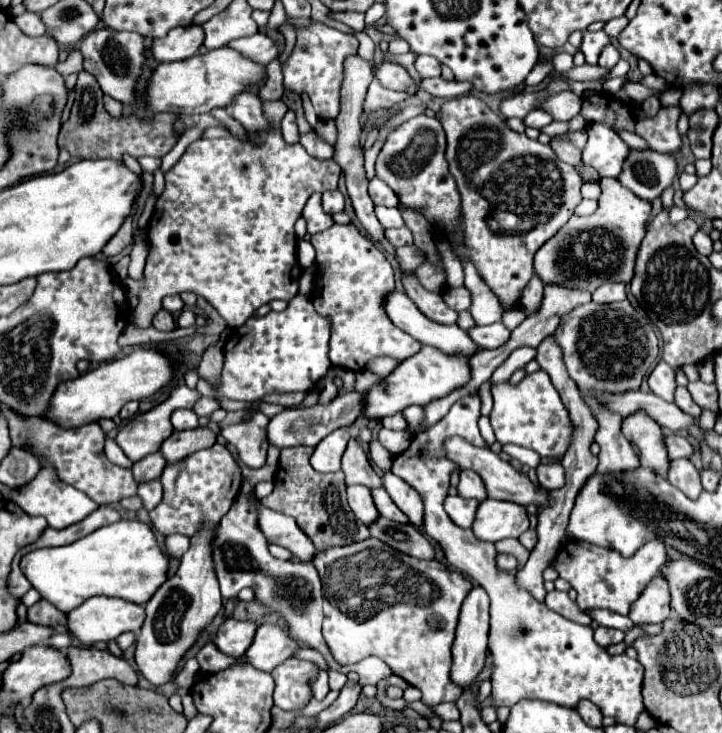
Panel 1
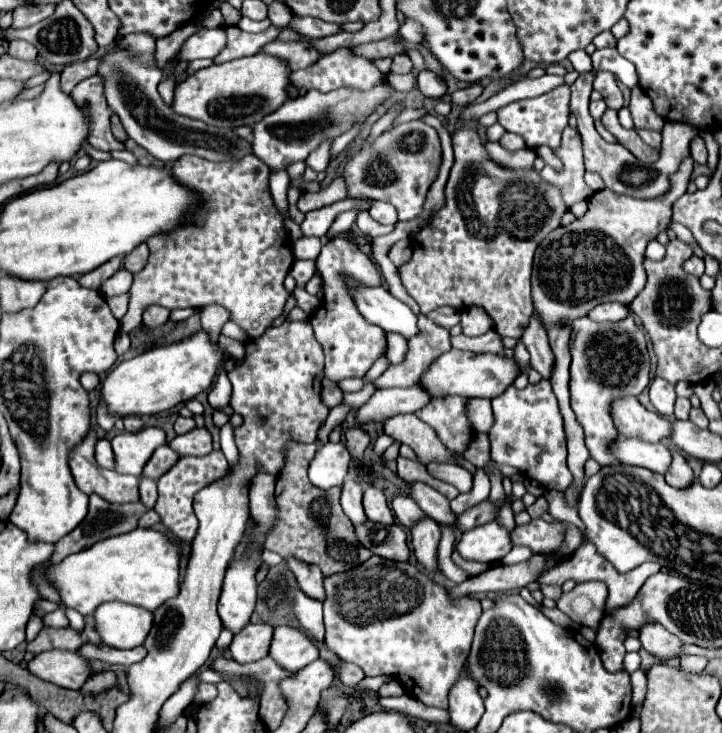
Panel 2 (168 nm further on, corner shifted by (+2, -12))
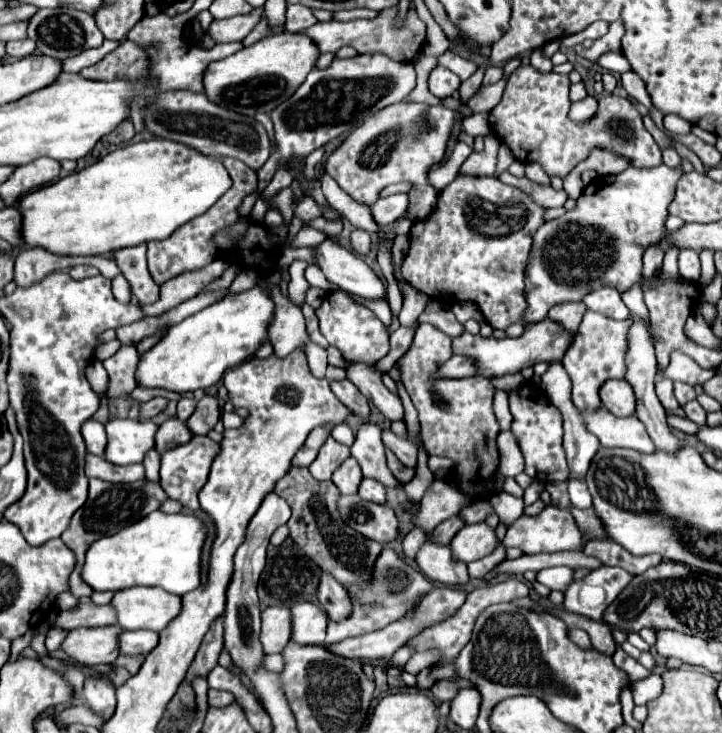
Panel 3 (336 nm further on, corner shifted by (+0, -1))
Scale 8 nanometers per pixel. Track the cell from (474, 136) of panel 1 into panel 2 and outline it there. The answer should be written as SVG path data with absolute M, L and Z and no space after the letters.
M459 126L453 136L453 152L455 152L455 162L453 162L453 168L451 168L451 174L449 174L449 180L447 180L447 186L445 186L445 206L431 218L429 226L425 226L415 238L413 238L413 258L403 264L399 268L399 276L401 276L401 282L407 290L407 294L419 304L421 308L421 314L429 314L431 310L435 308L441 308L441 306L451 306L451 308L457 308L457 310L463 310L467 306L481 306L487 310L487 314L491 316L491 320L495 320L495 332L499 332L499 336L513 336L513 338L519 338L523 328L529 324L529 316L533 314L533 300L531 300L531 284L529 284L529 278L531 278L531 266L533 266L533 256L535 256L535 250L537 246L541 244L541 240L553 232L557 226L561 226L561 216L567 212L567 206L563 204L563 198L561 198L561 192L559 188L555 188L553 184L545 182L541 176L539 176L539 170L535 168L519 168L519 170L513 170L513 168L505 168L501 164L497 164L495 160L489 158L487 150L485 150L485 142L483 138L479 136L479 132L475 128L467 128L467 126Z

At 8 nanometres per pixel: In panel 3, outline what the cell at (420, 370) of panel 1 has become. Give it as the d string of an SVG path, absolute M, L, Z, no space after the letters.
M543 319L539 323L525 323L525 331L521 337L505 337L505 339L493 339L493 337L481 337L481 335L471 335L463 333L461 337L453 339L453 353L455 355L465 355L469 359L475 359L479 365L479 373L485 377L499 377L505 373L519 373L525 367L533 367L535 363L549 363L549 361L561 361L569 341L569 333L557 325L557 321Z

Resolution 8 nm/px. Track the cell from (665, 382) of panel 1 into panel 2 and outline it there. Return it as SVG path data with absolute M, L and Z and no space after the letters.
M655 378L649 386L649 400L655 406L655 410L663 416L673 416L673 404L675 404L675 390L673 384L663 380L663 378Z

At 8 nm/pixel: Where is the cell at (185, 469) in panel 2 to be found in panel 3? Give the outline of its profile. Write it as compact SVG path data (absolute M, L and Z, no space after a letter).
M195 435L189 443L179 445L175 449L169 449L161 455L161 487L169 493L171 499L177 499L183 503L185 509L197 511L199 509L199 501L197 501L197 493L201 491L201 487L207 481L209 475L209 467L213 463L213 457L217 455L217 443L211 441L205 435Z

